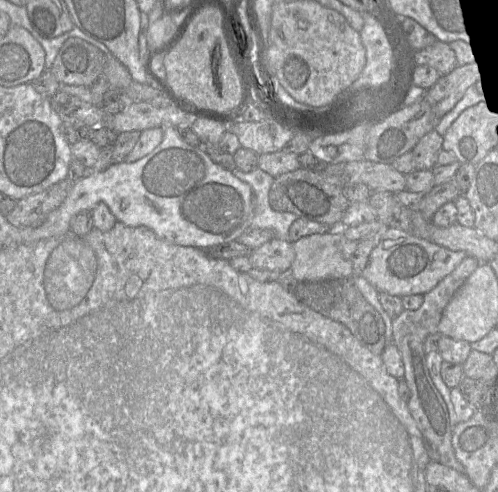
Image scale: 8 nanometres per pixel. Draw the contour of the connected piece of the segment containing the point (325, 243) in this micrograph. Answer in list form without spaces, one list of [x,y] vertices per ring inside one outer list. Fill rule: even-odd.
[[[330,228],[323,234],[311,234],[293,243],[295,259],[291,270],[298,281],[344,278],[353,276],[352,256],[358,242],[345,237],[341,228]]]

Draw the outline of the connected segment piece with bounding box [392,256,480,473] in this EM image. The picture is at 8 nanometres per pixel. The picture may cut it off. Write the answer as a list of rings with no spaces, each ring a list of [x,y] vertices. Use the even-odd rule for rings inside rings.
[[[467,256],[435,288],[423,295],[424,301],[420,308],[404,309],[399,316],[392,318],[392,342],[400,351],[404,366],[404,379],[411,391],[407,403],[408,408],[426,441],[438,452],[440,462],[461,473],[465,473],[465,470],[457,460],[452,446],[453,426],[450,422],[448,408],[427,368],[424,342],[427,336],[438,333],[438,325],[444,309],[479,265],[480,262],[475,257]]]

